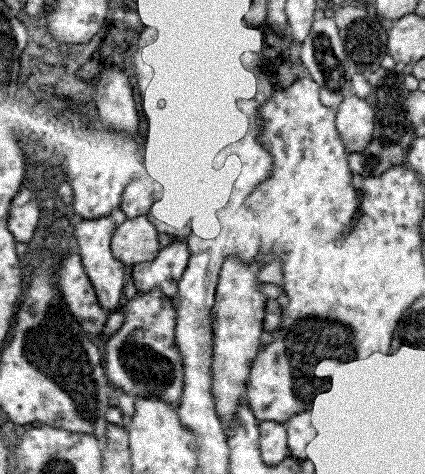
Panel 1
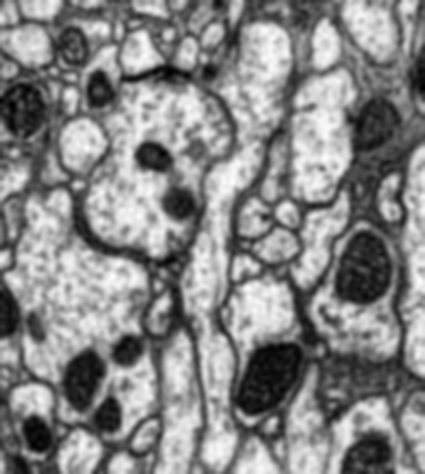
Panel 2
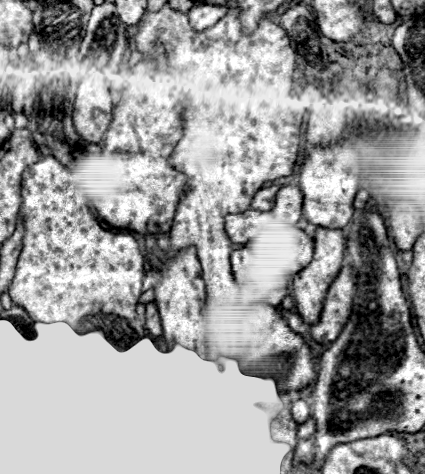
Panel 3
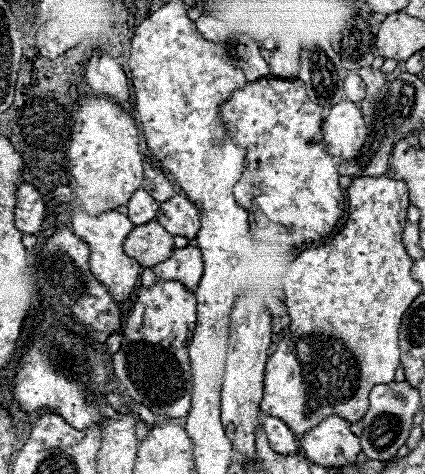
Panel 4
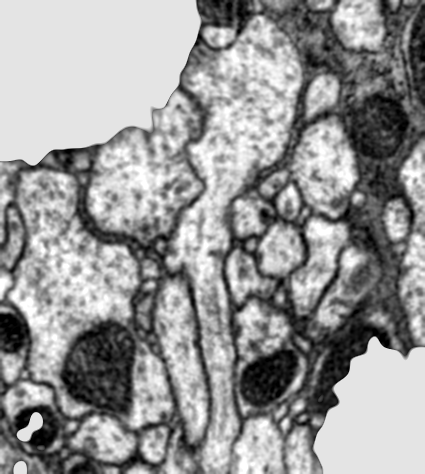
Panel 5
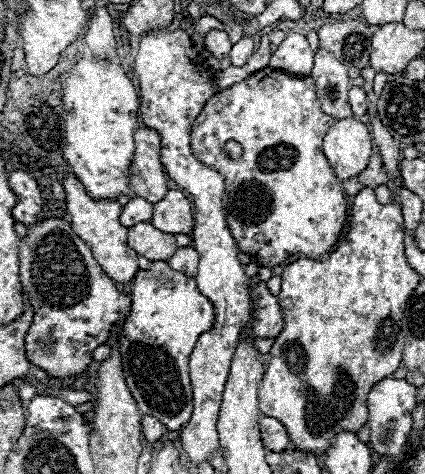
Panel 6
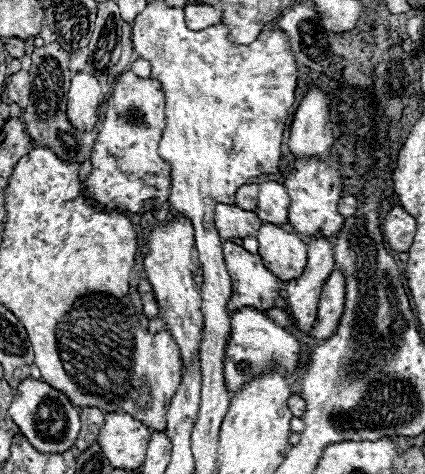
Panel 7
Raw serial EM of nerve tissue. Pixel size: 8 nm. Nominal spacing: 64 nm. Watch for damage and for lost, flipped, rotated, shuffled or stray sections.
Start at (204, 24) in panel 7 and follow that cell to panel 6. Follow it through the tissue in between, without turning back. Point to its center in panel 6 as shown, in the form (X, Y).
(217, 44)

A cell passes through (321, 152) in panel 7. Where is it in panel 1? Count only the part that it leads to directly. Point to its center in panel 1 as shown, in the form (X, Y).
(116, 108)

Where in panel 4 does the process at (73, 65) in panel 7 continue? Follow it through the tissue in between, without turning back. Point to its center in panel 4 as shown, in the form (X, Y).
(354, 90)

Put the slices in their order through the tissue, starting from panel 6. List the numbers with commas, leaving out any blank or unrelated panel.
6, 2, 4, 5, 1, 3, 7

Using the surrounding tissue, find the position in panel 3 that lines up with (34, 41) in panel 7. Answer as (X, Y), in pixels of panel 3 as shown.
(20, 41)

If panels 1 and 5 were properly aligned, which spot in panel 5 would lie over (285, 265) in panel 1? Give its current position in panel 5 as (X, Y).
(135, 267)

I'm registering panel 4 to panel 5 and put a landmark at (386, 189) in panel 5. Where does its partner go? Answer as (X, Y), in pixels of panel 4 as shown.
(37, 182)

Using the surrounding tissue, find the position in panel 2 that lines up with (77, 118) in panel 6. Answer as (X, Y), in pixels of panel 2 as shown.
(344, 116)

